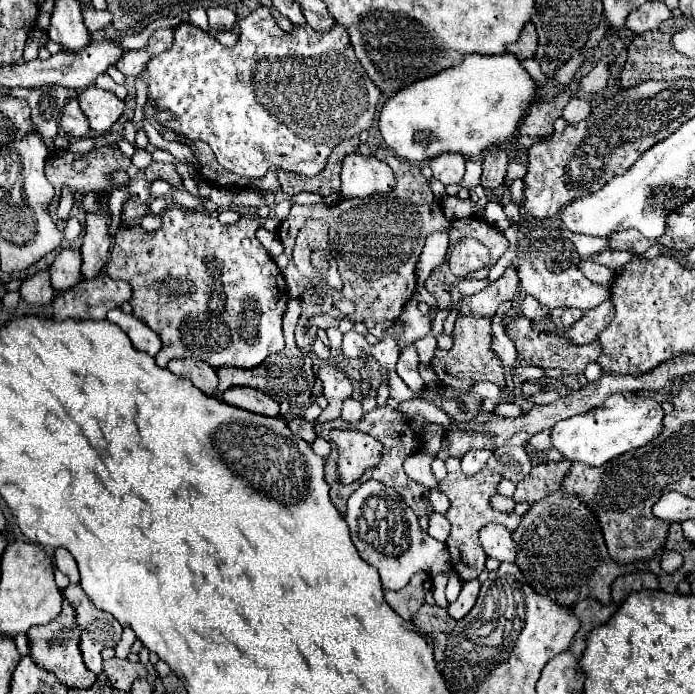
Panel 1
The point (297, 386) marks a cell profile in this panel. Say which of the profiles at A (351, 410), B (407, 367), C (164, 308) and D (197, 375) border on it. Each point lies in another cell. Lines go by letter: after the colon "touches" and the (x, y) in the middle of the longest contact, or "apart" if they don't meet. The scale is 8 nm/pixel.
A: apart
B: apart
C: touches (269, 354)
D: touches (217, 382)

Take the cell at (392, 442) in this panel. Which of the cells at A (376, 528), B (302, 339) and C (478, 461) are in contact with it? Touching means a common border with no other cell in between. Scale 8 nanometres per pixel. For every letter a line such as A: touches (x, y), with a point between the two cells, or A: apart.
A: touches (386, 486)
B: apart
C: apart

